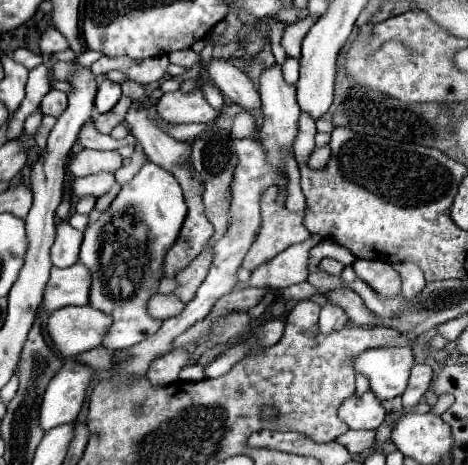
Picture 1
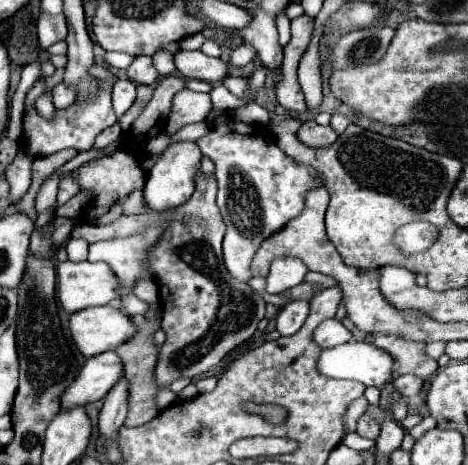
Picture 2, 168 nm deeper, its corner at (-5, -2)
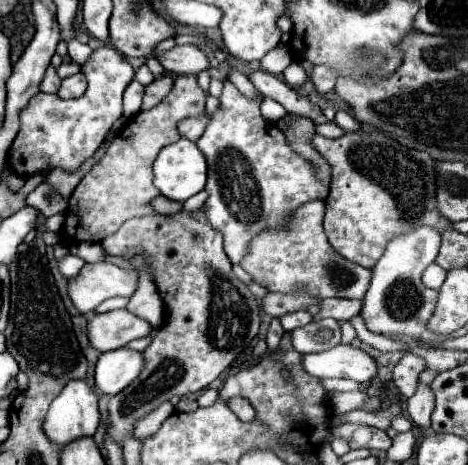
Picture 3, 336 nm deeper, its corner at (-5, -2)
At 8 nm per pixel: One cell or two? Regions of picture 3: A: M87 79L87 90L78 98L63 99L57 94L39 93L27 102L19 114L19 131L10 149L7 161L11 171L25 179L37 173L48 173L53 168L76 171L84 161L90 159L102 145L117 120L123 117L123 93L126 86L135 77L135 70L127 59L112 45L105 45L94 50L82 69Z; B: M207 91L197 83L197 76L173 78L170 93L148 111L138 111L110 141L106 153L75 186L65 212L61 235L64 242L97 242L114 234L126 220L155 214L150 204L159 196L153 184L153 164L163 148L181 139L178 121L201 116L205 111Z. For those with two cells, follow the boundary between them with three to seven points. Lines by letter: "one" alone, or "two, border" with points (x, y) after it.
A: one
B: one

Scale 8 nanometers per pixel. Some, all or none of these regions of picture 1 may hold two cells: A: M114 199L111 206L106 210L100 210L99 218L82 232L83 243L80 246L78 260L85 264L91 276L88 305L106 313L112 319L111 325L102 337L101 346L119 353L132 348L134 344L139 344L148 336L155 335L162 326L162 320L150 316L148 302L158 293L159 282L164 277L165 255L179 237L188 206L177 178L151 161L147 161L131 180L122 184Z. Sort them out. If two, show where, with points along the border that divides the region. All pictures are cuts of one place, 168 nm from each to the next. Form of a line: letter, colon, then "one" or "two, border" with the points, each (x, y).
A: one

